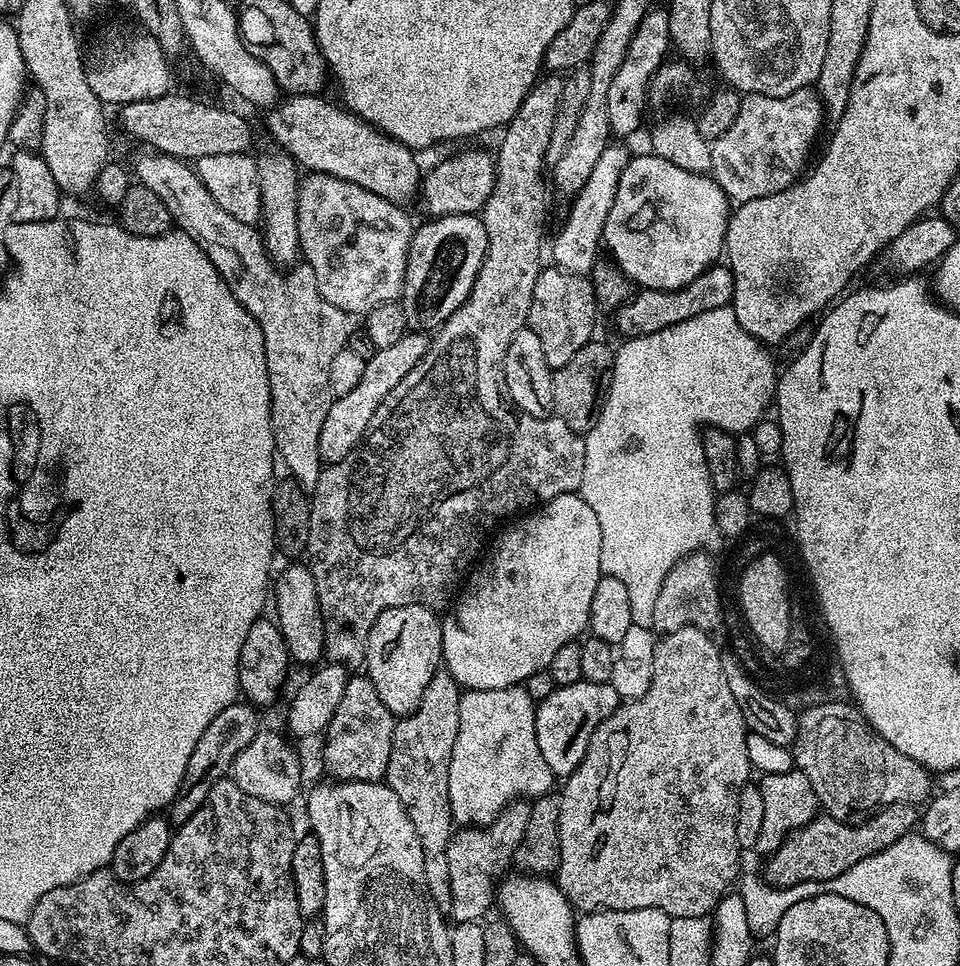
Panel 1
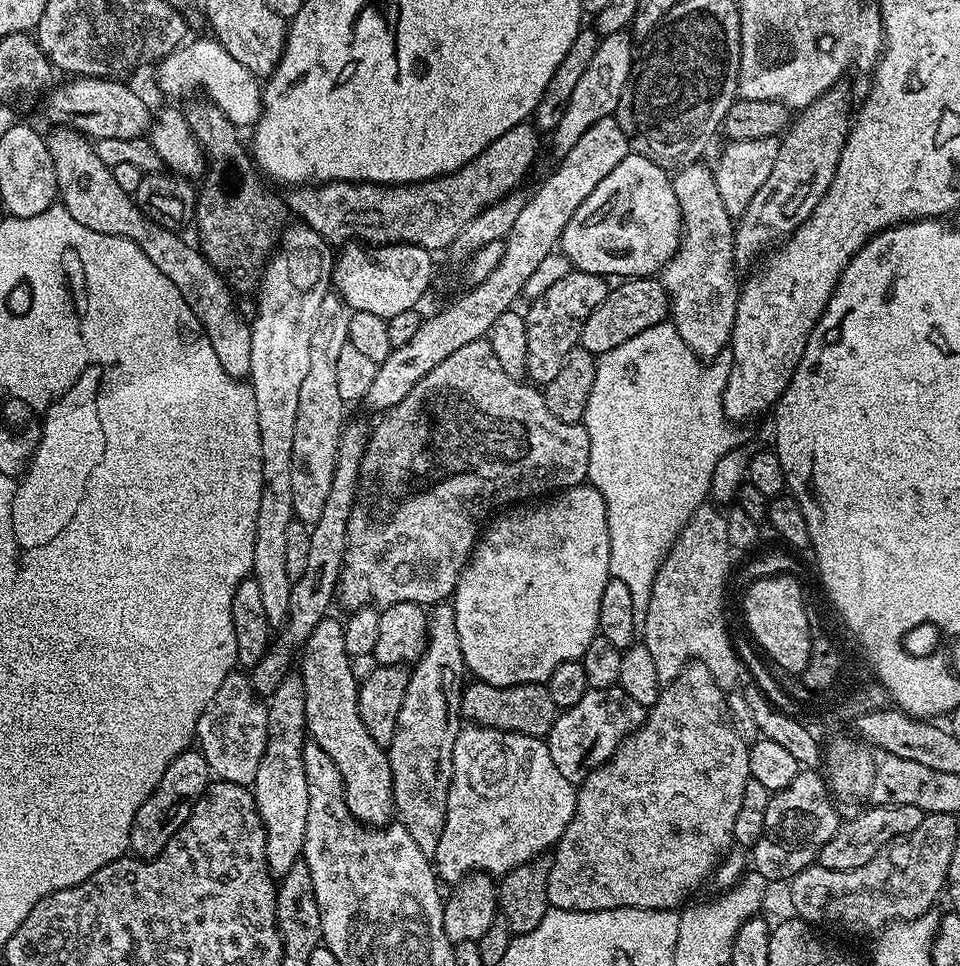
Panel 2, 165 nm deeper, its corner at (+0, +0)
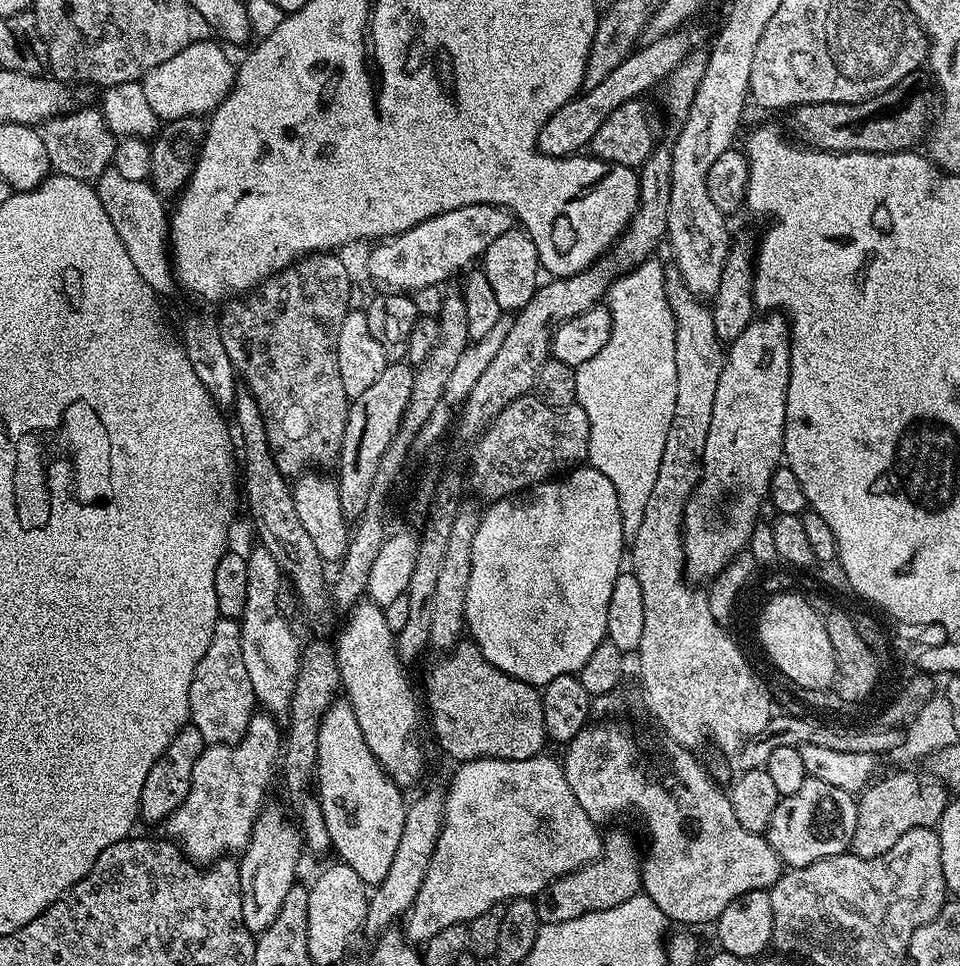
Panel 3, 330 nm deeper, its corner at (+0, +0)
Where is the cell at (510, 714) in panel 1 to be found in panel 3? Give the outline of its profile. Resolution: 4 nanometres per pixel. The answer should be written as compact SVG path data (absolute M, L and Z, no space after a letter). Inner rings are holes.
M548 754L531 756L525 760L503 760L494 756L487 756L481 760L466 760L459 765L460 768L452 776L452 785L447 785L444 797L444 825L438 834L438 842L434 854L430 858L430 866L426 870L426 878L422 882L422 890L418 890L418 898L414 898L411 908L406 913L408 926L404 928L405 935L411 943L423 946L428 943L434 934L446 930L451 924L468 924L469 921L478 918L480 914L486 913L495 904L504 904L509 900L516 900L520 896L535 898L538 893L555 880L557 876L564 876L583 864L589 864L591 860L600 857L604 851L604 842L601 829L578 806L578 798L574 798L574 790L570 790L570 782L566 782L563 763L559 759L551 760Z

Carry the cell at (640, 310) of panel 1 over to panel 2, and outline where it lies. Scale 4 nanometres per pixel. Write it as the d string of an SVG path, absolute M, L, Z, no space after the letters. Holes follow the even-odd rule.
M651 276L639 278L624 278L620 284L609 291L608 296L586 318L582 326L579 347L593 354L603 354L614 350L614 346L622 346L630 338L642 334L642 330L650 330L650 326L665 323L670 316L670 301L668 291L659 279Z

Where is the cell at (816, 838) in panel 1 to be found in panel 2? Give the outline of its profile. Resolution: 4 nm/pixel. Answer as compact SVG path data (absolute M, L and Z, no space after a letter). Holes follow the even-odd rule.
M878 804L869 806L863 812L845 819L842 827L836 831L836 836L822 846L818 863L830 870L858 870L858 866L866 866L874 854L882 851L893 840L908 836L918 826L922 826L925 812L918 810L918 806L902 806L901 804Z

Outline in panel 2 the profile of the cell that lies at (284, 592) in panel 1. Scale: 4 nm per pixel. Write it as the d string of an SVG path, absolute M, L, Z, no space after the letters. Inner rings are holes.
M325 618L306 638L299 657L298 675L306 690L306 729L311 743L330 754L330 762L344 783L344 801L350 814L365 826L384 826L393 819L392 771L388 753L374 738L358 714L358 675L352 669L353 657L346 650L344 625L338 619Z

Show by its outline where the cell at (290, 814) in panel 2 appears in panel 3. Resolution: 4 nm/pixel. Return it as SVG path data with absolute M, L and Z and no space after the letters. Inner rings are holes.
M266 806L252 828L252 836L239 857L240 885L242 886L242 916L253 934L265 932L278 918L278 910L290 886L298 883L296 867L302 853L302 833L295 823L284 817L280 808Z

